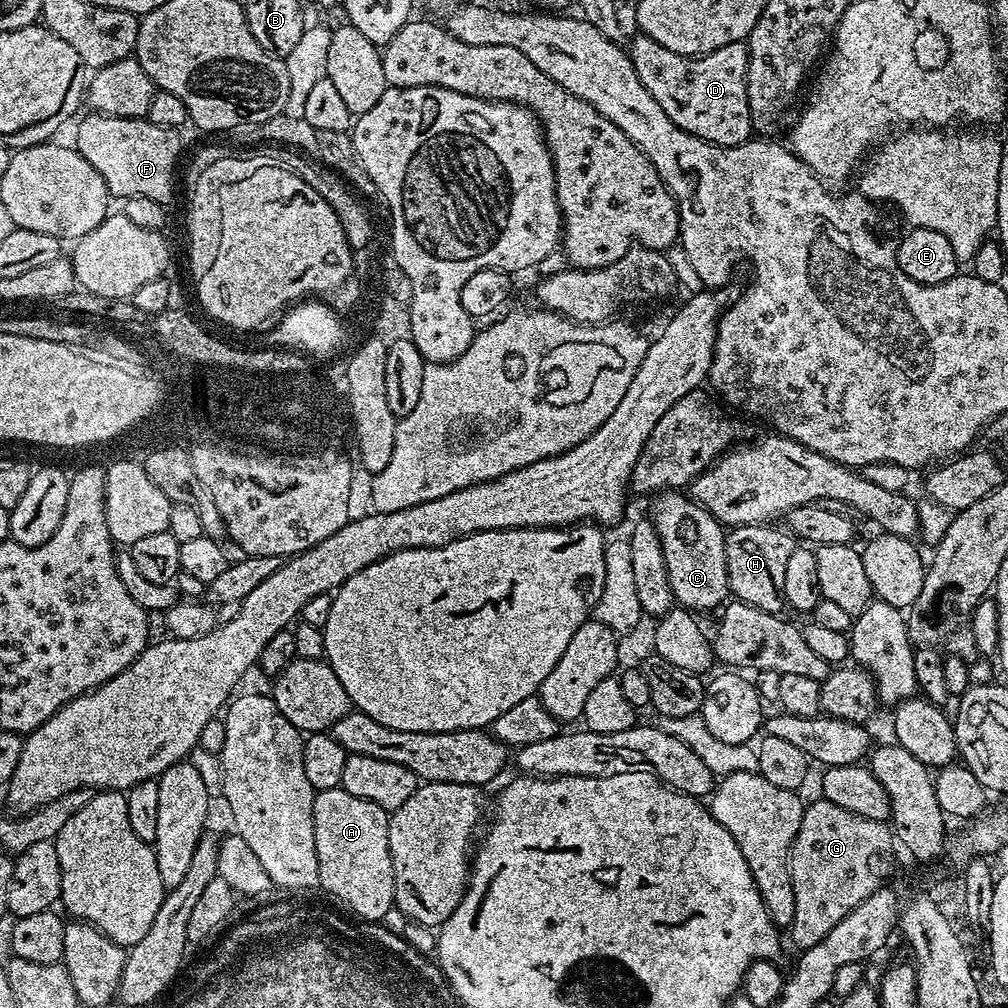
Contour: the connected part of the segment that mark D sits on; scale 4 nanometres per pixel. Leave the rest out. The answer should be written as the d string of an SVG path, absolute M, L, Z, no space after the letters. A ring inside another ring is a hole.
M636 34L626 51L642 86L650 90L654 102L666 110L666 118L670 118L674 126L723 148L744 144L753 135L750 102L744 85L748 80L745 41L722 46L705 56L683 56L666 50L666 46L654 42L654 38Z

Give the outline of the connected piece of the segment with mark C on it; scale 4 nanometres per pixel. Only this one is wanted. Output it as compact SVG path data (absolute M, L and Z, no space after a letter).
M665 490L655 497L650 519L662 546L668 571L668 584L679 607L701 614L707 608L719 609L729 595L726 578L725 529L720 521L680 490Z

